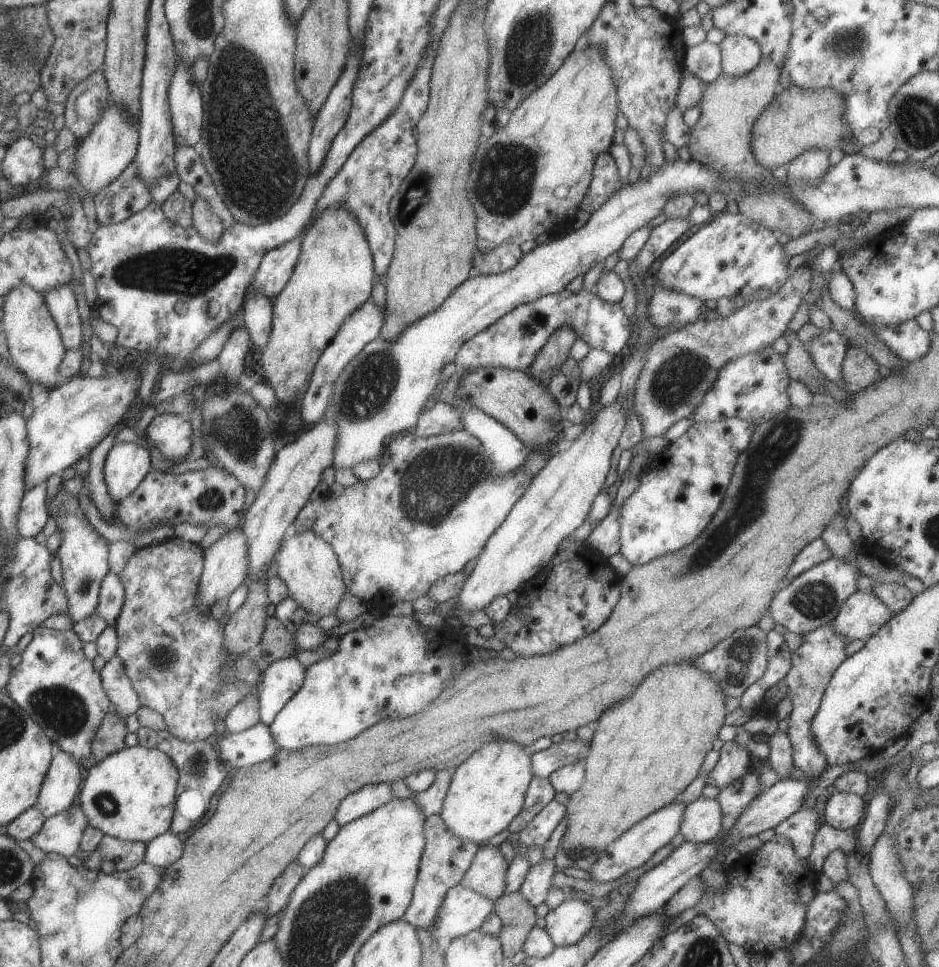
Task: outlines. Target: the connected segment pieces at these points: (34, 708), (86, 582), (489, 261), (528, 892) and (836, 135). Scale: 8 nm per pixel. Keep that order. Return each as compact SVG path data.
M39 626L30 636L31 641L21 652L18 664L11 670L5 692L41 728L54 748L67 752L79 766L87 764L95 732L101 725L107 708L110 709L100 674L93 669L92 662L85 658L82 650L84 644L72 630L62 632Z
M62 488L55 499L46 500L46 510L61 530L61 543L54 553L61 561L62 588L66 597L68 616L75 624L96 612L102 579L110 572L108 544L86 522L75 497L67 497Z
M503 243L487 254L478 250L472 257L472 266L475 266L481 275L495 275L513 269L523 257L521 250L515 244Z
M542 858L538 864L530 866L518 892L531 907L534 908L544 903L554 873L553 859Z
M791 84L788 90L778 90L772 103L757 116L757 121L752 127L751 151L755 161L766 170L773 171L810 149L823 150L827 153L833 148L843 149L846 139L857 136L857 133L852 132L852 129L844 122L844 111L844 99L835 90L829 88L803 89Z

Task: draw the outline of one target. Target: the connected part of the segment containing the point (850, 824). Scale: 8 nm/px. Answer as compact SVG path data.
M834 793L828 797L825 808L825 823L837 830L853 829L864 817L863 800L855 793Z

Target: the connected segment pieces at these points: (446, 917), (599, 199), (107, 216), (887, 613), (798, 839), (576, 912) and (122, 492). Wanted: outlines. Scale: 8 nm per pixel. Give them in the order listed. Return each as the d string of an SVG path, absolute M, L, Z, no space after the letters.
M458 883L449 888L437 912L435 925L427 931L433 939L443 943L479 929L494 913L494 900Z
M609 152L600 153L594 161L592 180L581 200L580 209L587 214L596 212L609 198L612 198L627 180L622 180Z
M131 160L131 164L115 180L93 194L92 200L96 220L100 225L112 225L143 210L152 198L137 174L135 160Z
M871 591L850 594L829 626L847 642L866 640L892 618L892 611Z
M812 808L796 811L774 828L775 835L787 838L798 859L807 859L811 853L812 841L820 828L819 814Z
M566 900L545 916L544 930L555 947L576 944L592 928L595 910L581 900Z
M120 443L111 446L102 474L107 493L115 504L134 492L150 472L150 455L143 446Z

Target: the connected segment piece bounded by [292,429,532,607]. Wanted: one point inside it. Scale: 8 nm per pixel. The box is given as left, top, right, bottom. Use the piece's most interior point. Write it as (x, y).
(434, 503)

